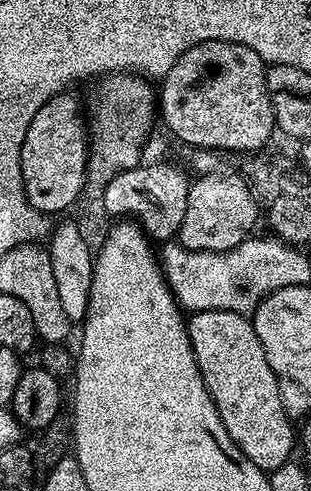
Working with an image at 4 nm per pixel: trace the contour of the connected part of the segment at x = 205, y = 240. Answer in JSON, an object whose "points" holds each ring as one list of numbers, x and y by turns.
{"points":[[244,173,205,174,198,182,196,179,190,185,187,212,183,216,176,241,199,252,230,250,254,233,257,210,259,214,259,202,255,197,254,187,247,181]]}

